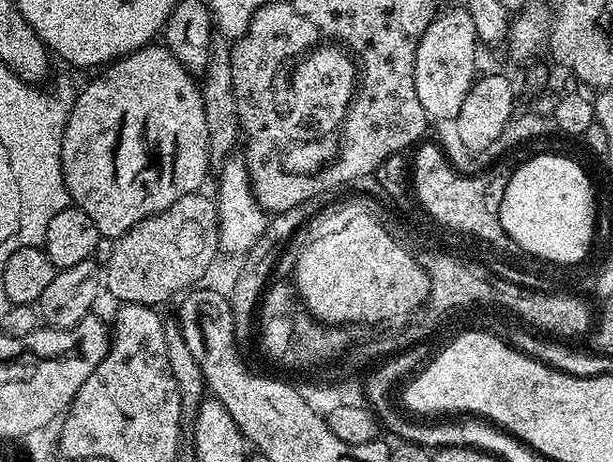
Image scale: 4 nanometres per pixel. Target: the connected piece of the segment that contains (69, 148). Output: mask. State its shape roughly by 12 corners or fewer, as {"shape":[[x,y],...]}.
{"shape":[[163,44],[75,95],[71,205],[115,240],[210,175],[197,79]]}

